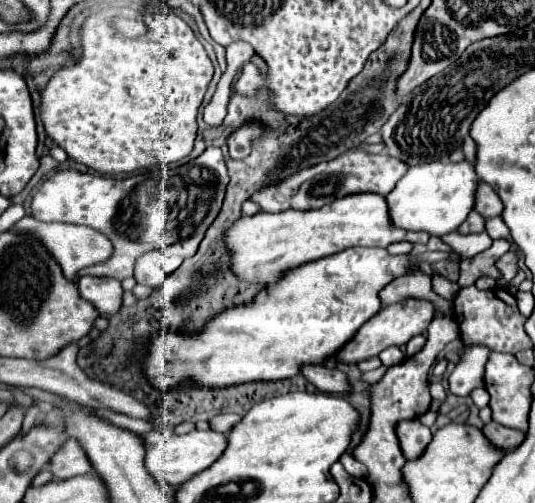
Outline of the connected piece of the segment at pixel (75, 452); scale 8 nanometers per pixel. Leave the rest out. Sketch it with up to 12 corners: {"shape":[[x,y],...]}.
{"shape":[[66,439],[48,469],[60,481],[92,471],[76,439]]}

